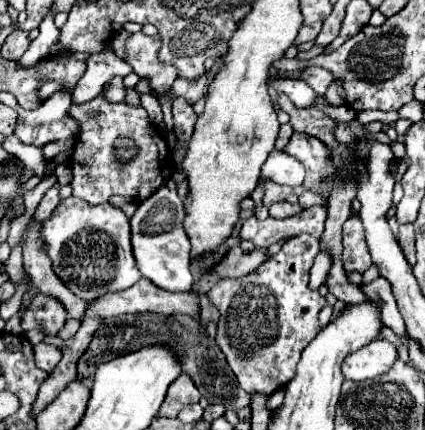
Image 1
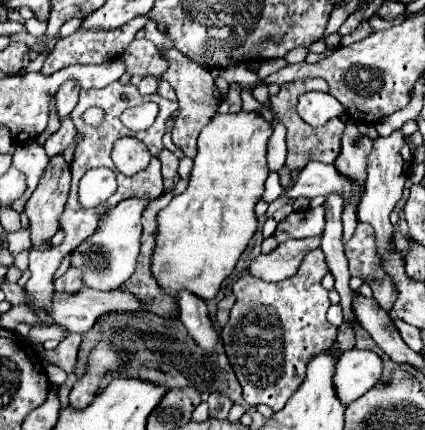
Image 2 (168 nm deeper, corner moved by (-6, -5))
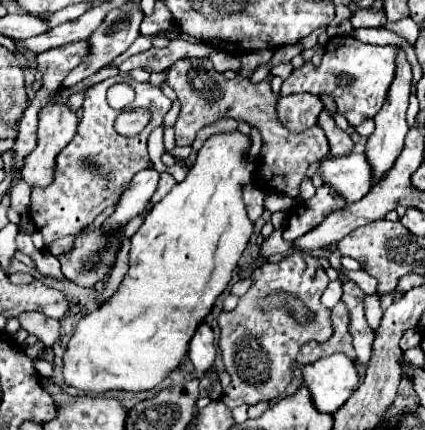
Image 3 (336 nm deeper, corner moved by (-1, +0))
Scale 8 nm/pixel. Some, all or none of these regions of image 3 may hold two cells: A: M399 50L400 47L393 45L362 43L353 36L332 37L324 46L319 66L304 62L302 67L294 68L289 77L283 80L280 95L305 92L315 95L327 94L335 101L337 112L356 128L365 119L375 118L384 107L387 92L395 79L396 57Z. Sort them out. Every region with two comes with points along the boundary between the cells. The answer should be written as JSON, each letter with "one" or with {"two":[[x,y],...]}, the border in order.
{"A":"one"}

